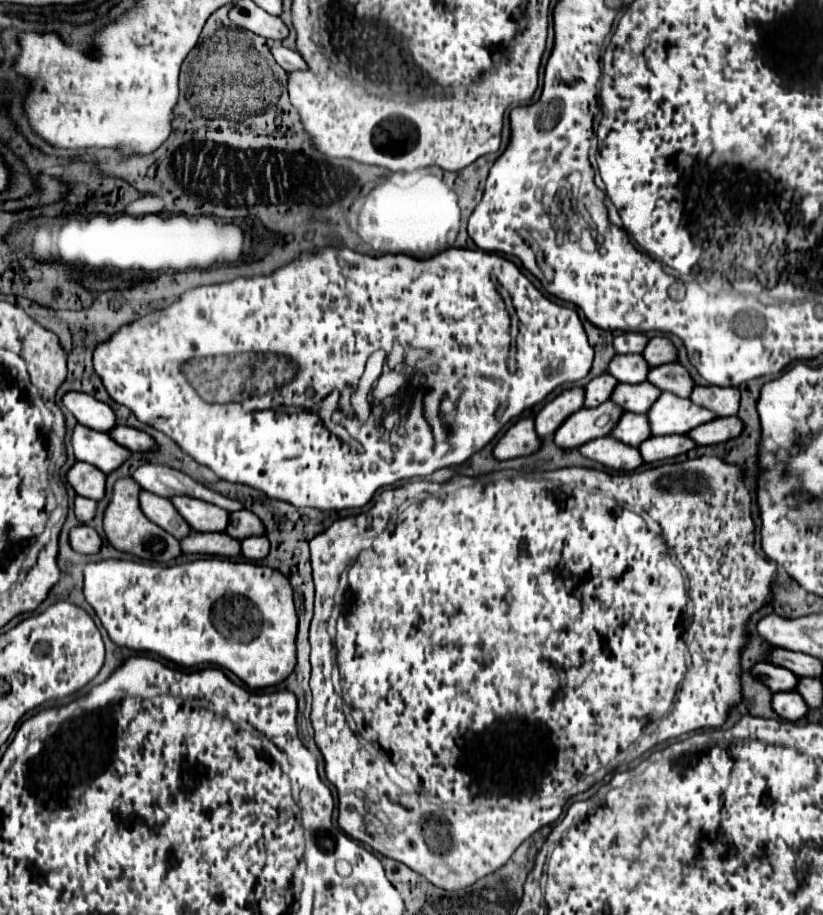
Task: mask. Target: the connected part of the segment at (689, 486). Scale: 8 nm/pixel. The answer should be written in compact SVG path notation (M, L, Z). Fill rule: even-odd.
M697 457L697 459L689 459L689 461L683 461L683 463L665 463L665 465L657 465L657 467L651 467L651 469L643 469L643 471L633 471L633 473L625 473L625 475L607 475L607 473L603 473L603 471L597 471L597 469L583 469L583 467L573 467L573 469L557 469L557 471L553 471L553 473L537 473L537 479L535 479L535 473L521 473L521 471L493 471L493 473L487 473L487 475L485 475L485 477L483 477L483 475L479 475L479 477L463 477L463 475L457 475L457 477L453 477L453 479L449 479L449 481L447 481L447 483L429 483L429 481L417 481L417 483L407 483L407 485L403 485L403 487L397 487L397 489L391 489L391 493L393 493L393 497L387 497L387 501L383 501L383 497L381 497L381 503L379 503L379 499L377 499L377 503L375 503L375 505L373 505L373 509L369 509L369 511L367 511L367 515L371 515L371 519L367 519L367 523L365 523L365 521L363 521L363 515L355 515L355 517L347 517L347 519L337 519L337 521L335 521L335 523L333 523L333 525L331 525L331 527L329 527L329 529L325 529L325 531L323 531L323 533L319 533L319 535L317 535L317 537L313 537L313 539L311 539L311 543L309 543L309 545L311 545L311 567L312 567L312 577L313 577L313 582L314 582L314 586L315 586L315 599L314 599L314 614L313 614L313 618L312 618L312 621L311 621L311 624L310 624L310 629L309 629L309 642L310 642L310 646L311 646L311 653L310 653L310 663L311 663L311 667L313 667L313 669L311 669L311 677L310 677L310 682L309 682L309 685L310 685L310 688L311 688L311 691L313 691L313 711L311 711L311 715L310 715L310 719L311 719L311 723L313 723L313 729L315 729L315 743L317 743L317 747L319 747L319 751L321 751L321 753L323 753L323 759L325 759L325 775L327 775L327 779L329 779L329 781L331 781L331 783L333 783L333 785L335 785L335 787L337 787L337 795L339 795L339 827L341 827L341 829L343 829L343 831L345 831L345 833L347 833L347 835L349 835L349 837L353 837L353 839L357 839L357 841L361 841L361 843L365 843L365 845L369 845L369 847L371 847L371 849L373 849L373 851L377 851L377 853L381 853L381 855L385 855L385 857L391 857L391 859L395 859L395 861L401 861L401 863L405 863L405 865L407 865L407 867L411 867L411 869L413 869L413 871L417 871L417 873L419 873L419 875L423 875L423 877L425 877L425 879L429 879L429 881L431 881L431 883L433 883L433 885L437 885L437 887L441 887L441 889L449 889L449 891L457 891L457 889L463 889L463 887L469 887L469 885L473 885L473 883L475 883L475 881L477 881L477 879L481 879L481 877L485 877L485 875L487 875L487 873L491 873L491 871L497 871L497 869L499 869L499 867L501 867L501 865L503 865L503 863L505 863L505 861L507 861L507 859L509 859L509 857L511 857L511 855L513 855L513 853L515 853L515 849L517 849L517 847L519 847L519 845L521 845L521 843L523 843L523 841L525 841L525 839L527 839L527 837L529 837L529 835L533 835L533 833L535 833L535 831L537 831L537 829L541 829L541 827L545 827L545 825L551 825L551 823L555 823L555 821L557 821L557 819L559 819L559 815L561 815L561 811L563 811L563 805L565 805L565 803L567 803L567 799L569 799L569 797L573 797L573 795L577 795L577 793L581 793L581 791L587 791L587 787L591 787L591 783L595 783L595 781L599 781L599 779L601 779L601 777L603 777L603 775L607 775L607 771L605 771L605 773L597 773L597 771L601 771L601 769L603 769L603 767L607 767L607 765L609 765L609 761L613 761L613 759L615 759L615 757L617 757L617 753L621 753L621 751L627 751L627 749L629 749L629 747L631 747L631 745L633 745L633 743L635 743L635 747L633 747L633 751L631 751L631 755L625 755L625 761L627 761L627 763L629 763L629 761L633 761L633 759L635 759L635 757L639 757L639 755L641 755L641 753L643 753L643 751L647 751L647 749L651 749L651 747L655 747L655 745L659 745L659 743L663 743L663 741L667 741L667 739L671 739L671 737L673 737L673 739L675 739L675 737L681 737L681 735L685 735L685 733L691 733L691 731L697 731L697 729L717 729L717 727L721 727L721 725L723 725L723 723L725 723L725 719L727 719L727 713L729 713L729 709L731 709L731 707L733 707L733 705L737 705L737 703L739 703L739 699L741 699L741 689L739 689L739 651L741 651L741 649L743 649L743 645L745 645L745 621L747 621L747 617L749 617L749 615L751 615L751 613L753 613L753 611L757 611L757 609L761 609L761 607L763 607L763 605L765 605L765 603L767 603L767 601L769 601L769 599L771 599L771 585L773 585L773 581L775 581L775 563L773 563L773 561L765 561L765 559L763 559L763 557L759 557L759 555L757 555L757 553L755 553L755 547L753 547L753 543L755 543L755 539L753 539L753 519L751 519L751 515L749 515L749 503L751 503L751 497L749 497L749 493L747 493L747 487L745 487L745 483L743 483L743 473L741 473L741 469L739 469L739 467L735 467L735 465L727 465L727 463L723 463L723 461L721 461L721 459L717 459L717 457ZM367 529L377 529L377 533L375 533L375 539L373 539L373 541L371 541L371 547L369 547L369 549L363 549L363 541L365 541L365 539L367 539ZM355 555L359 555L359 557L357 557L357 561L355 561L355 563L353 563L353 565L351 565L351 567L349 567L349 561L351 561L351 559L355 559ZM677 565L679 565L679 567L681 567L681 569L685 569L685 573L687 573L687 577L689 577L689 591L685 591L685 585L683 585L683 575L681 575L681 569L677 569ZM348 567L349 567L349 571L347 571L347 573L349 573L349 583L351 583L351 611L347 611L347 619L343 619L343 623L337 623L337 635L335 635L335 645L333 645L333 639L331 639L331 637L329 637L329 633L327 633L327 621L329 621L329 617L331 617L331 609L333 609L333 597L335 597L335 591L337 591L337 589L338 589L338 584L339 584L339 578L340 578L340 575L341 575L341 574L342 574L342 572L343 572L343 571L345 571L345 570L346 570L346 569L347 569L347 568L348 568ZM687 595L689 595L689 599L691 599L691 601L693 601L693 607L695 607L695 613L693 613L693 621L691 621L691 618L690 618L690 619L689 619L689 621L685 621L685 620L683 620L683 627L681 627L681 619L683 619L683 609L685 609L685 603L687 603ZM690 622L691 622L691 629L693 629L693 631L695 631L695 632L693 632L693 634L694 634L694 639L693 639L693 640L692 640L692 641L691 641L691 643L690 643L690 644L688 644L688 645L687 645L687 644L686 644L686 642L685 642L685 640L684 640L684 634L685 634L685 632L686 632L686 630L688 630L688 629L689 629L689 630L691 630L691 629L690 629L690 626L689 626L689 624L690 624ZM647 665L649 665L649 667L653 667L653 669L651 669L651 671L649 671L649 673L651 673L651 675L647 675L647 669L645 669L645 667L647 667ZM651 719L661 719L661 723L659 723L659 725L657 725L657 729L655 729L655 731L653 731L653 733L651 733L651 735L647 735L647 737L641 737L641 733L643 733L643 727L645 727L645 725L647 725L647 723L649 723L649 721L651 721ZM489 779L497 779L497 785L499 785L499 787L495 787L495 785L489 785Z

